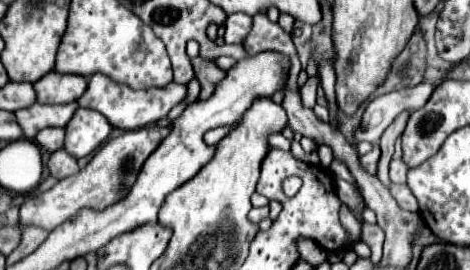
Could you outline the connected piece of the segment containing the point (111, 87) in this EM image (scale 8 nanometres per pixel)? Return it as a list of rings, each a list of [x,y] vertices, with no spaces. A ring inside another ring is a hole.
[[[93,74],[89,78],[87,90],[83,92],[81,100],[77,100],[79,106],[83,108],[91,108],[101,112],[111,126],[121,128],[121,130],[135,130],[135,128],[143,128],[147,124],[155,124],[157,120],[165,118],[169,114],[169,110],[173,106],[177,106],[187,94],[187,86],[171,82],[165,88],[149,88],[149,90],[131,90],[123,84],[113,82],[109,76],[103,74]]]

